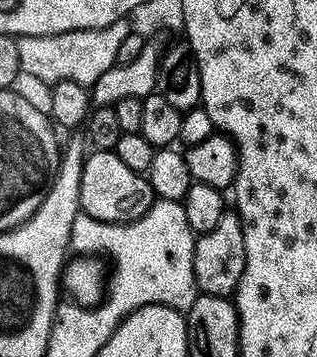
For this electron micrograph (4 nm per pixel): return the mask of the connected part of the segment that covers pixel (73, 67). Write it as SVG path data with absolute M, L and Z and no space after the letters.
M118 19L112 25L96 29L76 29L55 35L19 35L16 39L16 53L20 57L18 70L23 76L31 75L45 85L76 81L87 89L93 88L94 82L118 63L120 44L124 37L132 34L128 24L126 19Z

